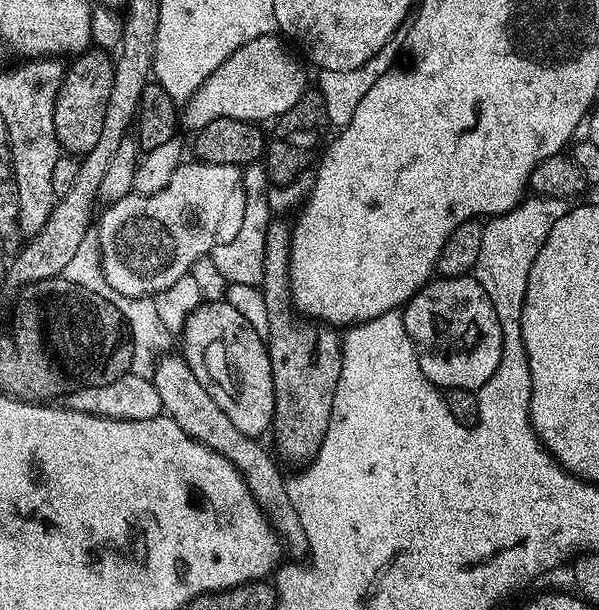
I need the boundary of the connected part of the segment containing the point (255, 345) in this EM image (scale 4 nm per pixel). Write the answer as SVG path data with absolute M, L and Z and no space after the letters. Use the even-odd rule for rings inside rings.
M222 299L220 301L210 301L208 303L201 302L194 311L189 314L188 321L184 324L184 329L182 331L182 338L184 338L184 349L182 349L182 355L190 366L190 370L194 370L194 378L198 378L198 382L202 382L202 386L206 386L206 394L210 394L210 398L214 398L214 402L218 402L218 406L222 406L222 411L230 417L230 422L234 422L234 427L237 430L242 430L242 434L246 434L247 436L255 436L257 438L263 437L263 432L266 433L271 429L272 419L274 418L274 378L272 377L272 371L270 370L270 358L268 357L268 345L266 343L265 337L258 330L254 330L254 326L250 326L250 322L246 318L242 318L242 314L238 314L238 310L234 310L234 306L230 306L227 300Z

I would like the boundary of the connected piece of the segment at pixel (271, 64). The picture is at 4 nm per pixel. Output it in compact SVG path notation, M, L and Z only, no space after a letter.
M275 33L262 35L244 43L199 87L188 101L185 101L184 112L182 108L180 114L183 129L185 126L190 132L197 132L217 118L238 118L240 121L259 124L265 123L264 120L275 120L286 110L292 109L297 104L298 98L307 91L306 70L301 61L303 62L303 59L289 46L289 43Z

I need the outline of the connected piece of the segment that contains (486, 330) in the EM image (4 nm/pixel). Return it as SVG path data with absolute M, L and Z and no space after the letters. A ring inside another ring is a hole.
M475 275L440 276L429 280L409 298L402 309L402 315L406 322L406 334L410 334L416 347L422 374L426 374L426 378L430 378L430 382L441 390L479 390L490 374L498 370L498 362L504 359L502 326L498 326L498 314L494 314L494 306L490 306L490 298L486 298L486 290L482 290Z

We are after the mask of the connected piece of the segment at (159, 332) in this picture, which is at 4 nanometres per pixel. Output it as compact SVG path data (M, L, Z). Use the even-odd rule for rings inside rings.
M89 230L82 239L78 250L75 251L74 258L71 259L66 271L66 279L71 284L82 285L83 288L92 292L99 292L100 295L108 297L108 301L123 314L124 319L131 331L133 341L132 346L132 370L139 376L151 377L152 369L161 354L167 353L168 348L174 340L174 333L166 328L158 315L157 307L153 297L150 296L123 296L118 292L113 292L110 285L105 284L103 272L100 271L100 238L95 231Z

